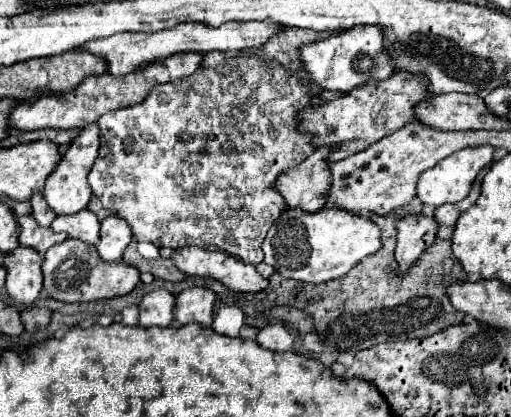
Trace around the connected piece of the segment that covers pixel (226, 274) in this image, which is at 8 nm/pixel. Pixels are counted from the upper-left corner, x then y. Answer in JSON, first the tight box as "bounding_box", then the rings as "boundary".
{"bounding_box":[173,248,269,292],"boundary":[[[179,248],[173,254],[173,264],[185,274],[215,278],[237,292],[261,292],[269,288],[269,280],[257,274],[253,264],[225,254],[223,250]]]}

